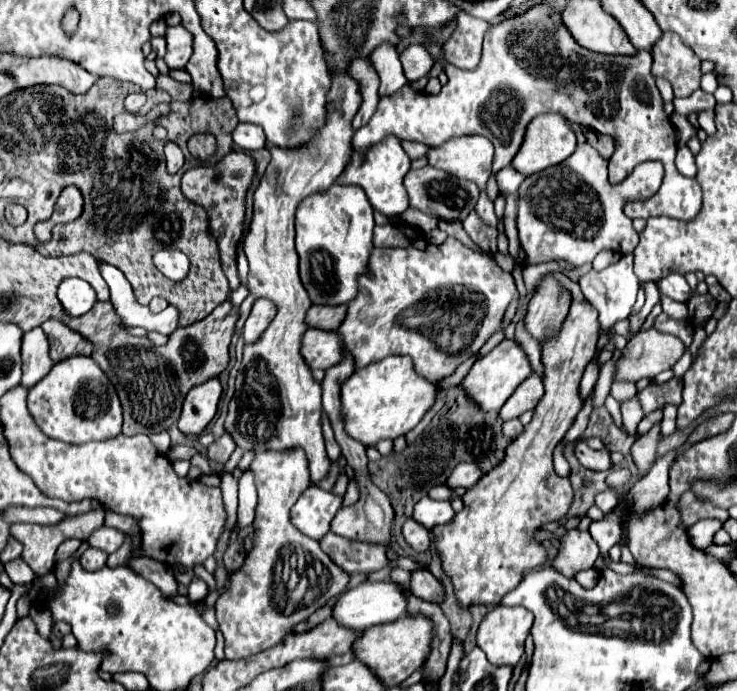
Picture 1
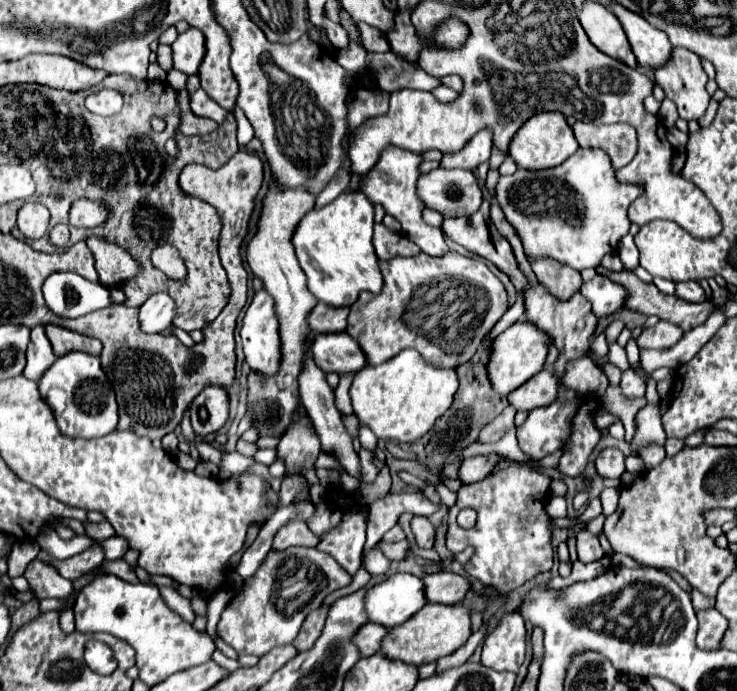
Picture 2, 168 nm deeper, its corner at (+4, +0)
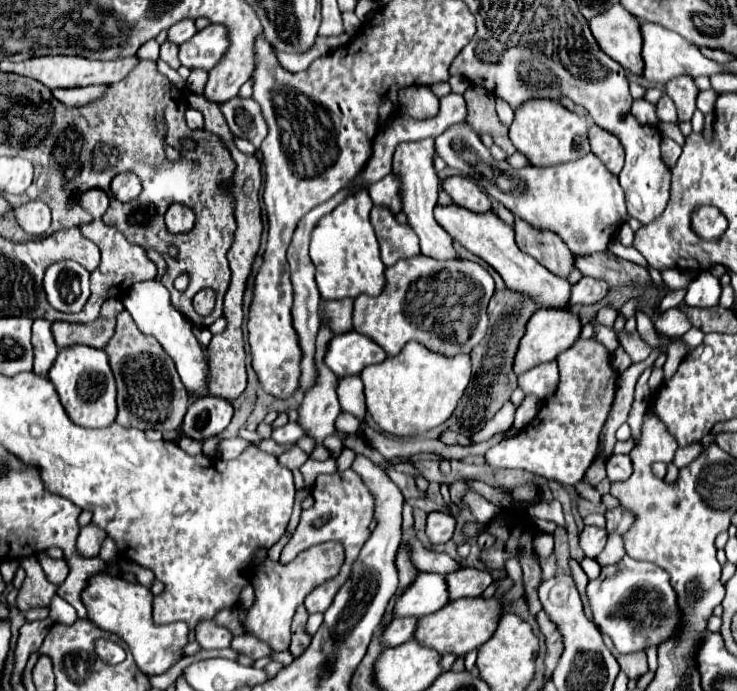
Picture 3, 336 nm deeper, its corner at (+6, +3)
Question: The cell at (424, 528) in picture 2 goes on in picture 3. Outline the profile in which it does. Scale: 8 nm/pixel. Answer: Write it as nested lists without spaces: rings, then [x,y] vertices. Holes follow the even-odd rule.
[[[430,512],[426,520],[426,536],[432,544],[444,544],[454,534],[454,518],[446,512]]]

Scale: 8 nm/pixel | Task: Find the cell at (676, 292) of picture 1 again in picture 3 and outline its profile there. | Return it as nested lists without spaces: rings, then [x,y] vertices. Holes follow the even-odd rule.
[[[700,272],[686,288],[686,296],[684,302],[688,306],[696,306],[696,308],[708,308],[708,306],[716,306],[720,300],[720,280],[716,280],[710,272]]]

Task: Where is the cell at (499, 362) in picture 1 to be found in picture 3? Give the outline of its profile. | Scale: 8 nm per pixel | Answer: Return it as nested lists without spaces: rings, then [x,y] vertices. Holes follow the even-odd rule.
[[[540,308],[532,314],[530,322],[526,324],[526,334],[522,336],[522,342],[518,346],[518,356],[514,358],[514,374],[524,374],[526,370],[554,360],[560,352],[570,348],[580,334],[580,318],[578,314],[570,310],[546,310]]]

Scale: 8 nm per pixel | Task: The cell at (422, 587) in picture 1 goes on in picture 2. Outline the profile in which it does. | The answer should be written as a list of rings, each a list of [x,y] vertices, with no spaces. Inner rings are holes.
[[[438,571],[438,573],[426,575],[424,585],[426,585],[428,601],[442,603],[442,605],[460,603],[472,587],[472,583],[466,577],[450,571]]]

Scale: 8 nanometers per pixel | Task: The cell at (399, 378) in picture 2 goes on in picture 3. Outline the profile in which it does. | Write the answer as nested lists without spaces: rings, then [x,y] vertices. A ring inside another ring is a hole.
[[[408,342],[398,356],[386,358],[382,364],[372,364],[362,370],[360,374],[364,382],[364,396],[366,396],[366,408],[372,414],[374,422],[384,434],[406,438],[406,436],[420,436],[442,422],[450,418],[450,414],[456,408],[456,402],[460,400],[464,388],[470,382],[470,356],[458,354],[456,358],[446,358],[440,354],[430,352],[418,342]]]

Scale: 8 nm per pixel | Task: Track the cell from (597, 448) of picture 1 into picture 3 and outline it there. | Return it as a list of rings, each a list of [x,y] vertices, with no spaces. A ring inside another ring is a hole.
[[[612,454],[612,456],[606,460],[606,474],[608,474],[608,478],[610,478],[612,482],[630,478],[630,474],[632,474],[630,456],[626,456],[626,454]]]

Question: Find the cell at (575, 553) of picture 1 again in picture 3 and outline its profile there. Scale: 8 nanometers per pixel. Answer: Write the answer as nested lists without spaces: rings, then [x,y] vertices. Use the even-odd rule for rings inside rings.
[[[584,526],[584,530],[582,530],[582,534],[580,534],[580,548],[584,550],[584,554],[588,556],[588,558],[596,558],[600,552],[602,552],[602,548],[604,548],[604,544],[606,544],[606,530],[602,530],[602,528],[596,528],[596,526]]]

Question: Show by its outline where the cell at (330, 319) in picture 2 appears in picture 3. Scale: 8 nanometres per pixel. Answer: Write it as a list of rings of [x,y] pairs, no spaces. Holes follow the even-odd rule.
[[[350,298],[334,300],[334,302],[322,300],[322,320],[326,322],[326,326],[330,326],[330,330],[334,330],[334,334],[350,332],[352,330],[352,300]]]

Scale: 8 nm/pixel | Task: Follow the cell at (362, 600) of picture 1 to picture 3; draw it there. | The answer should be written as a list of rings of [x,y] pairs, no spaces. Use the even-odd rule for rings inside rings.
[[[418,572],[416,580],[400,594],[394,596],[394,616],[426,616],[440,610],[448,602],[446,582],[442,574]]]

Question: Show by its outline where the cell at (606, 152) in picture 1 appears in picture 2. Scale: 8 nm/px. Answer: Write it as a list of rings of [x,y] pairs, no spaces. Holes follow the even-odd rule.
[[[576,121],[574,135],[582,147],[606,151],[614,169],[622,169],[636,155],[636,131],[630,125],[592,125]]]

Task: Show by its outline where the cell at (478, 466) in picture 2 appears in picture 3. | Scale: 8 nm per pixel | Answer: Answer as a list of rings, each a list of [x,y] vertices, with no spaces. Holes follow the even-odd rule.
[[[576,340],[568,350],[564,350],[556,358],[560,366],[560,384],[554,396],[550,396],[544,406],[540,408],[540,414],[532,420],[532,424],[524,430],[520,430],[514,438],[502,440],[500,444],[492,446],[484,458],[486,464],[492,468],[522,468],[534,474],[540,474],[548,480],[556,480],[560,484],[578,484],[592,464],[598,448],[598,436],[600,430],[608,418],[610,406],[614,402],[614,392],[616,392],[616,370],[612,368],[610,362],[610,352],[596,340]]]

